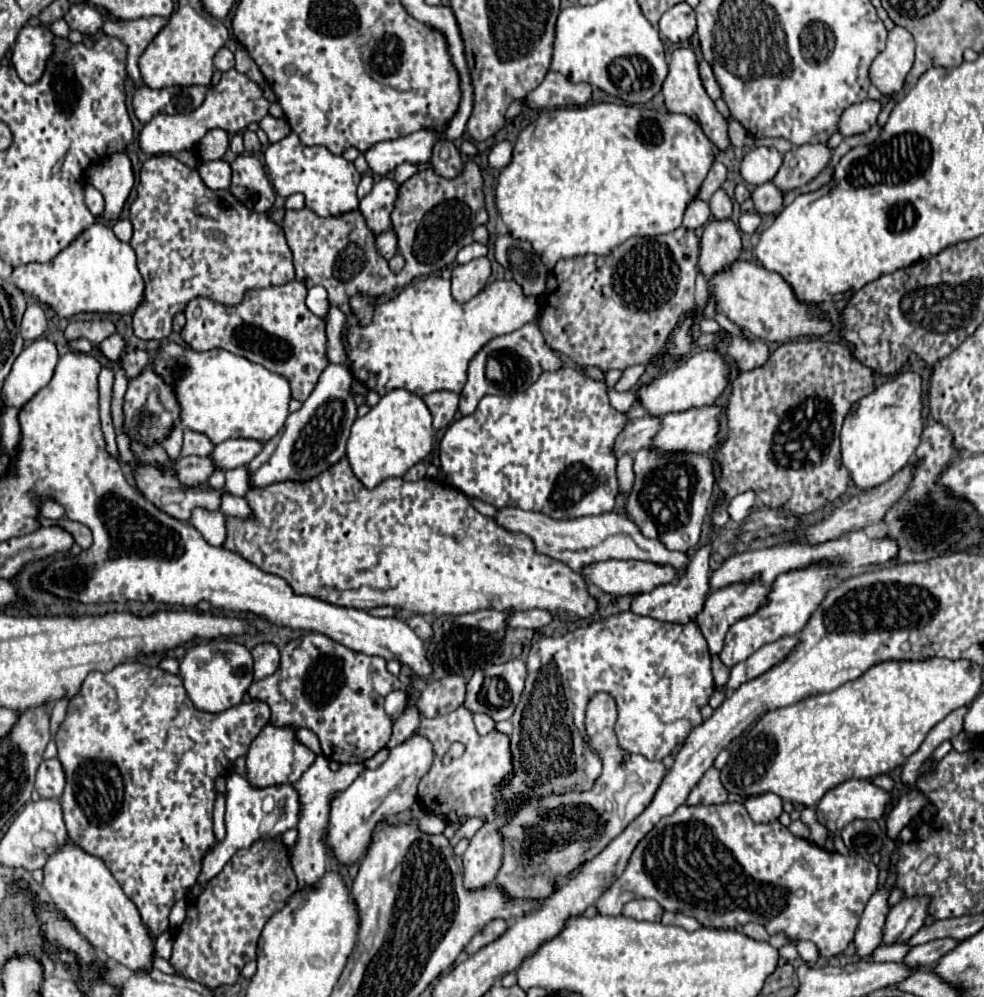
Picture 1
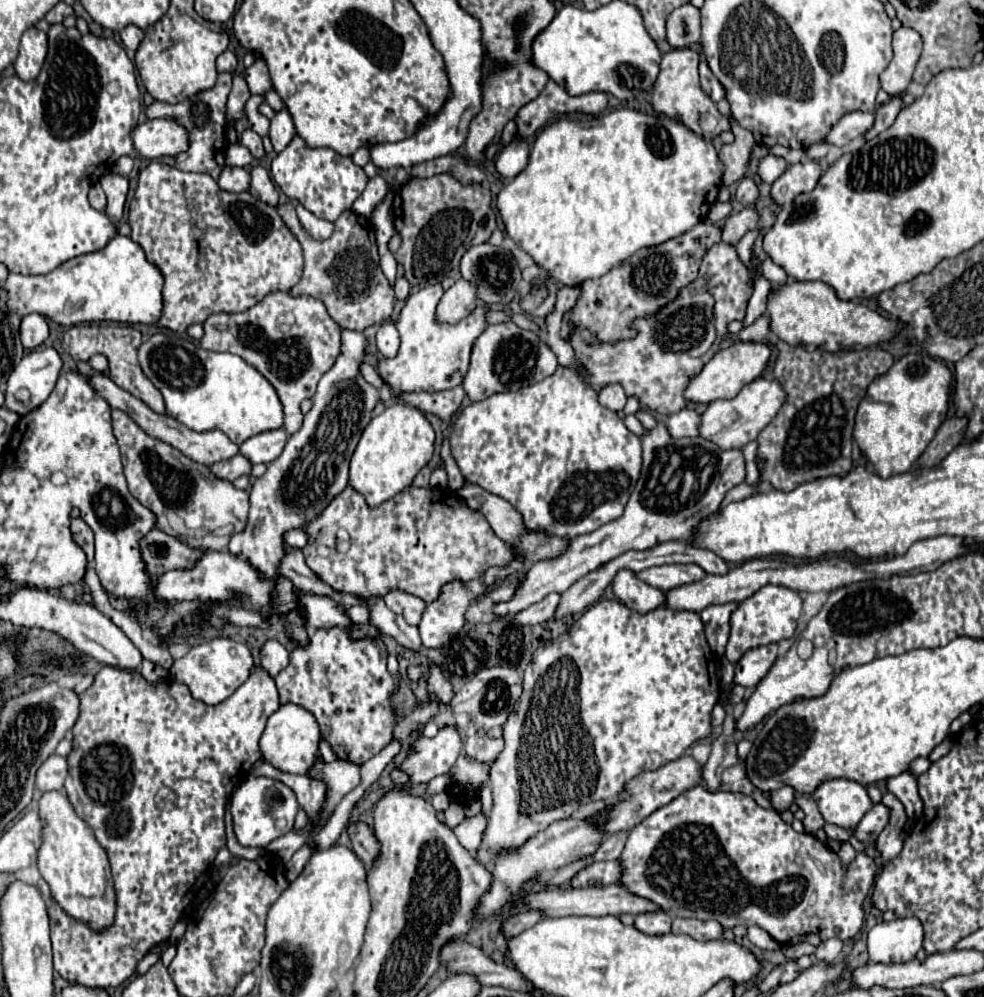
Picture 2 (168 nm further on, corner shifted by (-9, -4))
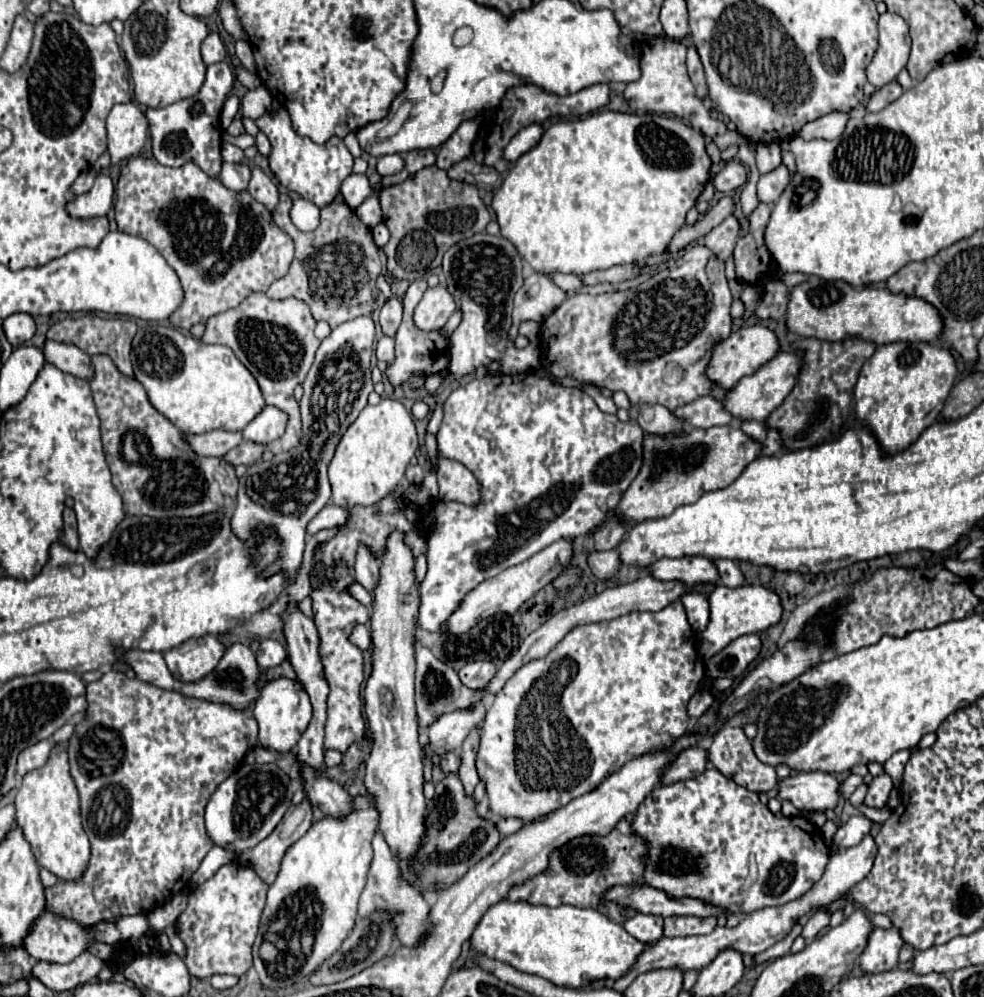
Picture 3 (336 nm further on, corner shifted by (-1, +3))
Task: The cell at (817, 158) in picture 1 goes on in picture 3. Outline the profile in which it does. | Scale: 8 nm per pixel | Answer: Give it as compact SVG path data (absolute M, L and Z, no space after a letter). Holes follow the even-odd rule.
M785 165L761 175L757 183L757 197L763 203L775 203L789 183L789 171Z

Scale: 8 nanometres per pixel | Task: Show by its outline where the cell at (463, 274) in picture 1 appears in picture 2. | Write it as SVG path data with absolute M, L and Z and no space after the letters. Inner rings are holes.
M459 278L441 298L437 306L439 322L459 322L471 314L477 306L477 286L465 278Z

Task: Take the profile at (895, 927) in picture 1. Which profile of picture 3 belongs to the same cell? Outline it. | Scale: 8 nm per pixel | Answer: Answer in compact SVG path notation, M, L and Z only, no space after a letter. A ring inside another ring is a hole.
M873 929L869 935L869 943L859 957L859 965L863 973L883 973L891 971L897 965L899 949L903 947L903 939L895 929Z

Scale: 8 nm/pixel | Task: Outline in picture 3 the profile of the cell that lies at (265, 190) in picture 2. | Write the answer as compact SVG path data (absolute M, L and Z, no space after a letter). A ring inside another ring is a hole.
M253 169L253 177L249 181L249 193L253 199L257 199L259 203L263 203L269 211L273 211L279 203L279 191L277 185L259 169Z

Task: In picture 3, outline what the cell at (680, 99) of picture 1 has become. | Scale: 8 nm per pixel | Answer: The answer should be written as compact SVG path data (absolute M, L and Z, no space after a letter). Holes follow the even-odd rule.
M647 39L639 43L641 51L641 77L637 81L627 83L625 87L625 99L631 109L635 111L655 111L655 113L669 113L677 119L681 119L685 125L701 131L707 137L723 135L727 131L725 123L719 119L711 119L709 111L703 107L699 97L695 95L695 87L687 75L685 67L685 51L687 47L673 39Z

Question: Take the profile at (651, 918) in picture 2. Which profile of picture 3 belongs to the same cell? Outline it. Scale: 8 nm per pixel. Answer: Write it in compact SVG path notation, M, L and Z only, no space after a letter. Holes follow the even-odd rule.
M637 913L635 917L627 919L623 927L631 937L635 937L641 943L653 943L663 937L663 917L659 915Z

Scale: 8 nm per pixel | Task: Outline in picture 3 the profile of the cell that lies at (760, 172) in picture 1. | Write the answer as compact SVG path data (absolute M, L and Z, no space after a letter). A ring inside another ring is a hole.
M759 143L755 151L759 173L769 173L781 165L781 149L777 143Z

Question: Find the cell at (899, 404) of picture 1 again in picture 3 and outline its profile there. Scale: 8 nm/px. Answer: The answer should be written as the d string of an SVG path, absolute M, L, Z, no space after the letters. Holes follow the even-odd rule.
M889 343L863 363L855 385L855 413L871 427L885 451L903 451L941 415L953 387L957 365L951 351L931 343Z

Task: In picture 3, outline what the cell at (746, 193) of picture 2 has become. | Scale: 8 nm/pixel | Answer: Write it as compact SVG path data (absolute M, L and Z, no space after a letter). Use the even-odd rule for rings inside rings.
M731 161L719 175L715 175L713 179L713 187L721 193L733 193L737 189L741 189L747 181L747 171L739 161Z

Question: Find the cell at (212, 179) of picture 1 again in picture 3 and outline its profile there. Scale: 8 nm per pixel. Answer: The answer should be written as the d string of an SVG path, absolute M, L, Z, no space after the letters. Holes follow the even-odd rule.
M223 163L219 181L233 189L233 191L245 191L251 179L251 169L245 163Z

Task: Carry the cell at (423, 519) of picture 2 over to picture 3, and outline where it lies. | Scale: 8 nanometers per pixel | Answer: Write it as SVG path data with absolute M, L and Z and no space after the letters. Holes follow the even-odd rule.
M391 495L385 497L381 503L373 505L373 507L353 507L351 511L351 519L347 521L347 525L341 527L341 531L335 535L335 539L325 541L323 543L323 551L327 551L327 559L339 559L339 555L343 555L343 559L347 559L347 567L351 567L351 563L355 563L355 547L359 543L367 543L367 547L371 547L373 555L379 555L379 551L383 551L383 543L387 539L387 535L393 529L399 529L405 533L405 543L411 547L413 555L417 557L419 553L427 553L427 539L421 539L417 535L417 525L409 523L405 519L405 515L401 511L397 511L403 503L393 499ZM379 511L379 515L375 515Z

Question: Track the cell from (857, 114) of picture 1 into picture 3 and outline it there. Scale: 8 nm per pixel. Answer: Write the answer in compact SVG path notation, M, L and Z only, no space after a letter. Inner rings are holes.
M831 113L831 115L823 115L815 121L809 121L801 127L799 137L805 141L811 139L835 139L843 133L843 127L847 125L849 115L847 113Z

